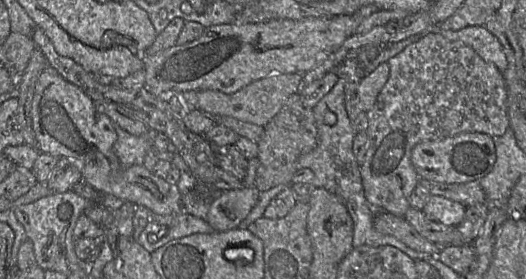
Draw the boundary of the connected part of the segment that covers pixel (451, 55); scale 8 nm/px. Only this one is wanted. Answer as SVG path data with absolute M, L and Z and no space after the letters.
M439 32L423 36L387 62L390 67L389 78L373 108L367 112L368 148L359 168L368 203L374 209L404 217L411 207L410 195L420 179L411 162L413 147L422 140L438 139L462 132L480 132L492 137L502 136L510 126L507 90L502 72L496 65L483 60L463 42L449 41Z

